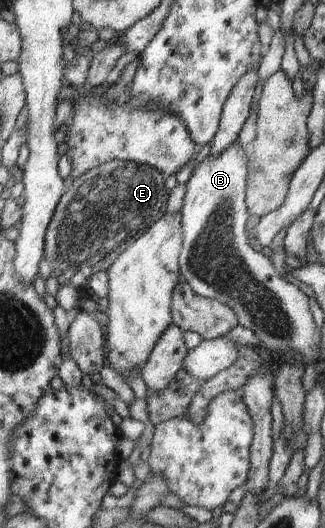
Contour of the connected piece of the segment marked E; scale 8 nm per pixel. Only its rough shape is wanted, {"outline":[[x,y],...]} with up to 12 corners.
{"outline":[[113,160],[60,199],[43,255],[59,286],[167,211],[154,167]]}

